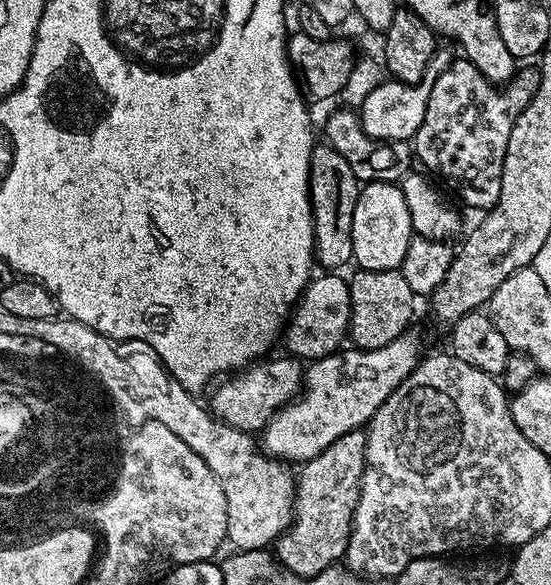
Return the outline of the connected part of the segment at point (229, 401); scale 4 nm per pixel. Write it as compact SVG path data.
M293 355L281 356L271 356L269 359L251 363L229 379L223 380L223 385L208 400L209 411L225 425L251 435L265 429L269 421L302 392L304 384L303 362Z

